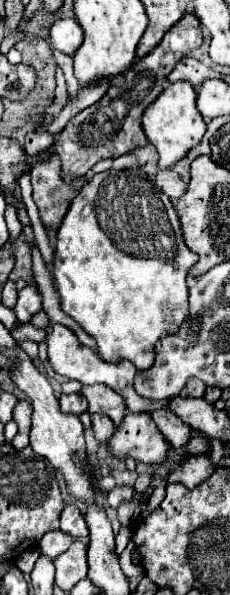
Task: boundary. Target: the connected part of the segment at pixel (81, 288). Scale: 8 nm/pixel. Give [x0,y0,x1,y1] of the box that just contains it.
[52,169,198,369]

